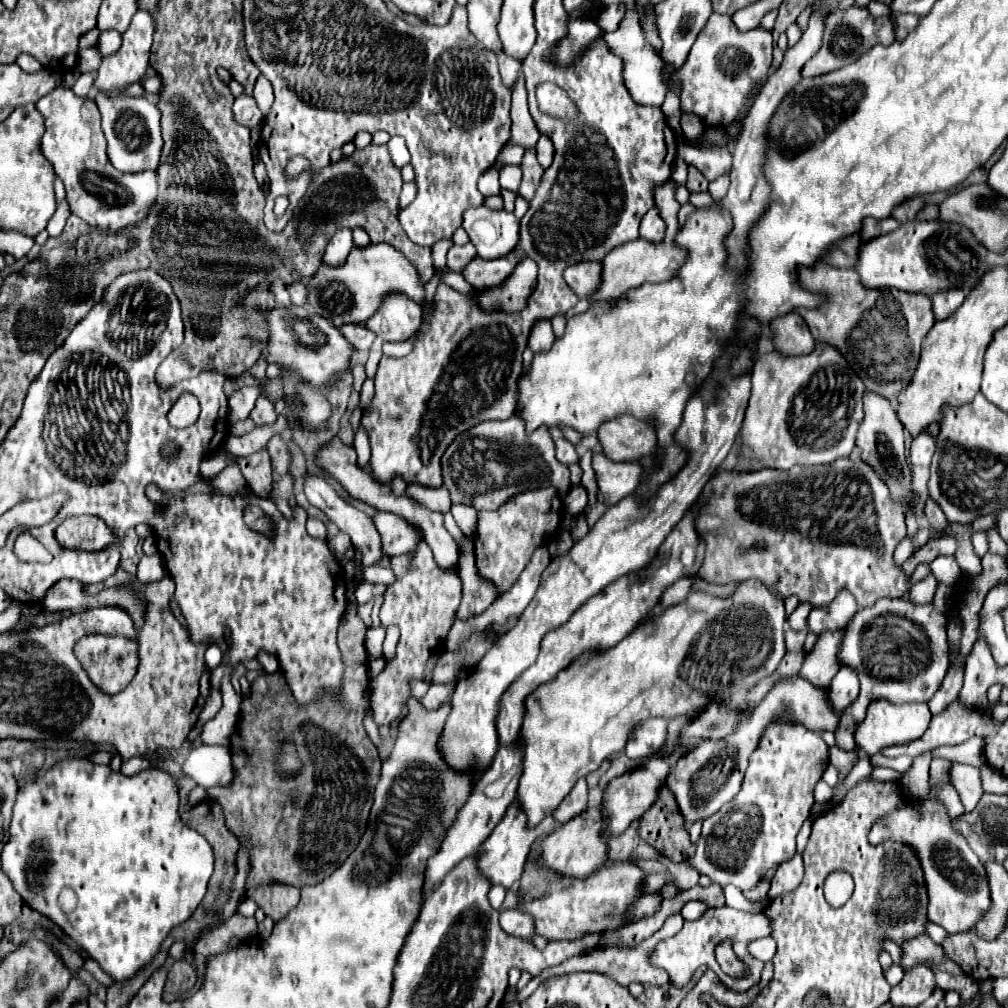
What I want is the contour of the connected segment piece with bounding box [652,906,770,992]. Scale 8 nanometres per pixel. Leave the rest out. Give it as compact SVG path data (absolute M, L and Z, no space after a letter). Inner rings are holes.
M724 906L724 908L710 908L702 918L698 918L694 922L686 920L684 928L678 934L674 934L672 938L662 940L656 946L654 954L652 954L652 962L654 962L656 968L666 970L668 976L670 976L670 984L674 984L678 988L682 988L682 986L686 986L690 982L690 978L692 978L692 974L694 974L694 970L698 966L708 966L710 970L716 972L716 976L726 986L730 986L736 992L740 992L740 990L748 990L750 986L754 986L760 980L760 972L762 972L762 966L764 966L764 962L760 962L760 960L756 960L756 958L752 958L748 954L746 946L748 946L750 940L764 938L768 934L770 934L770 922L768 922L768 918L762 912L744 912L744 910L734 910L734 908L728 908L728 906ZM722 940L732 940L736 956L746 964L746 974L744 976L734 978L734 976L728 976L728 974L722 972L720 964L714 958L714 948Z

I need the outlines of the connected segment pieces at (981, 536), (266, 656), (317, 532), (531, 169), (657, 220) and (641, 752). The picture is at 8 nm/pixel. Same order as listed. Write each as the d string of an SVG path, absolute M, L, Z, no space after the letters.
M974 532L972 534L972 546L974 546L974 552L978 556L984 556L988 552L988 542L986 542L986 532Z
M260 650L260 652L258 652L258 656L256 656L256 660L266 668L266 672L268 672L268 674L272 674L272 672L276 672L276 670L278 670L278 660L276 660L276 656L272 656L270 652Z
M308 520L306 530L308 530L310 536L320 538L320 540L326 540L326 526L324 526L320 520Z
M534 148L526 150L526 154L522 158L522 170L524 170L524 178L522 178L518 194L530 202L538 184L540 184L540 180L542 180L542 174L544 174L544 168L540 168L540 162L536 160Z
M654 206L652 210L646 212L646 216L640 224L640 236L646 240L652 240L652 242L660 242L664 238L664 230L666 230L666 224L660 216L660 210Z
M648 718L640 726L636 726L634 734L626 744L628 758L650 758L662 750L668 736L668 720L664 718Z

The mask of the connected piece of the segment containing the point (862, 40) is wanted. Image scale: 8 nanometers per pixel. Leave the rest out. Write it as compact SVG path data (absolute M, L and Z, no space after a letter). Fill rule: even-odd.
M852 6L852 8L846 8L846 10L834 10L830 12L830 16L826 18L826 32L824 32L824 44L820 48L820 52L810 58L806 64L804 64L804 70L802 70L802 76L804 78L814 78L814 76L822 76L822 74L828 74L836 68L842 68L844 66L844 60L848 56L862 56L864 52L868 52L872 46L876 44L892 44L896 40L894 36L894 26L892 26L892 20L890 16L882 16L882 18L874 18L868 8L858 8L858 6Z

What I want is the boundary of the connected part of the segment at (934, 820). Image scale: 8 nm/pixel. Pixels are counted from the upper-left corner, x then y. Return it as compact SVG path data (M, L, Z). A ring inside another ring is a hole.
M930 792L930 798L924 804L912 808L900 808L878 820L872 826L868 838L870 844L878 844L890 838L894 842L910 844L918 852L930 898L928 920L946 928L950 934L972 930L976 922L982 918L982 914L990 910L992 898L990 898L986 868L978 860L978 856L970 850L966 840L950 828L950 818L946 814L946 808L936 800L934 792Z

